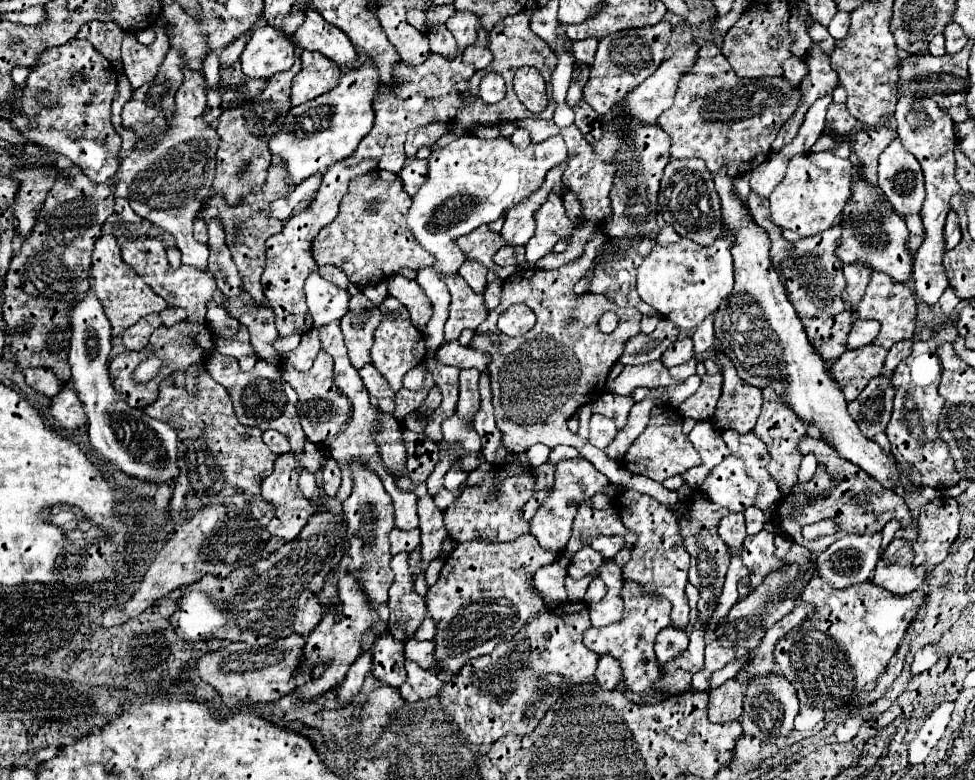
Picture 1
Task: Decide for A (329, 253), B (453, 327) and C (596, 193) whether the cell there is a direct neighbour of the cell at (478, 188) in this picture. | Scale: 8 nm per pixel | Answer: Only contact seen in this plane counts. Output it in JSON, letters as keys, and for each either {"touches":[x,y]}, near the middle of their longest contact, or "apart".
{"A":{"touches":[417,238]},"B":{"touches":[450,302]},"C":{"touches":[566,146]}}

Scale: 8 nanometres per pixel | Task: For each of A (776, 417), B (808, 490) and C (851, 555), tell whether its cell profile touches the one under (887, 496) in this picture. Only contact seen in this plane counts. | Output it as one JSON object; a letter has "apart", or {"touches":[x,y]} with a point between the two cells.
{"A":{"touches":[800,441]},"B":{"touches":[833,486]},"C":{"touches":[859,534]}}

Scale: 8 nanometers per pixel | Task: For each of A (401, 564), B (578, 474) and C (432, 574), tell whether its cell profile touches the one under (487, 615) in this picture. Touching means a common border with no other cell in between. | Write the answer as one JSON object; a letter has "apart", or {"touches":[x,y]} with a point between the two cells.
{"A":{"touches":[426,606]},"B":{"touches":[540,545]},"C":{"touches":[439,572]}}

